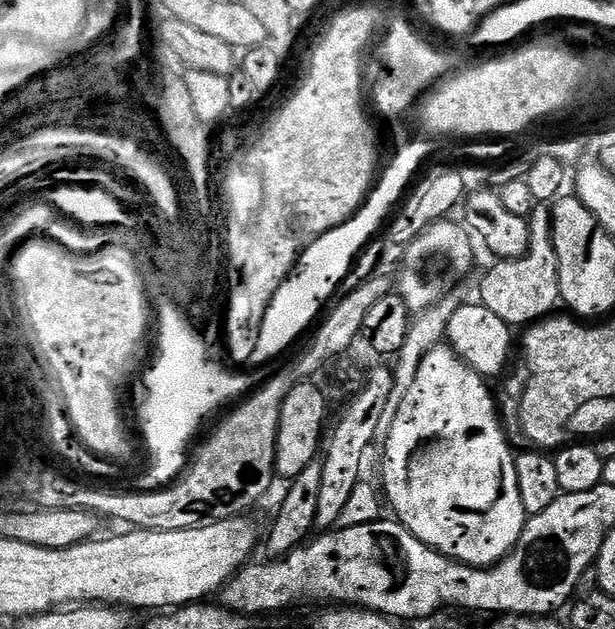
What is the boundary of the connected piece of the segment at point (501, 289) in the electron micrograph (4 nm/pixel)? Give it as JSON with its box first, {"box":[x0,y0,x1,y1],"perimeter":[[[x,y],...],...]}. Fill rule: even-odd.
{"box":[479,206,561,326],"perimeter":[[[537,206],[532,211],[528,220],[530,226],[530,242],[532,245],[528,248],[525,256],[519,256],[517,260],[501,260],[493,263],[493,268],[484,276],[484,281],[480,284],[479,303],[485,304],[498,318],[502,318],[510,326],[516,324],[531,325],[533,322],[540,322],[549,315],[548,312],[555,304],[561,303],[560,299],[560,275],[558,274],[558,254],[552,245],[552,214],[547,207]]]}

